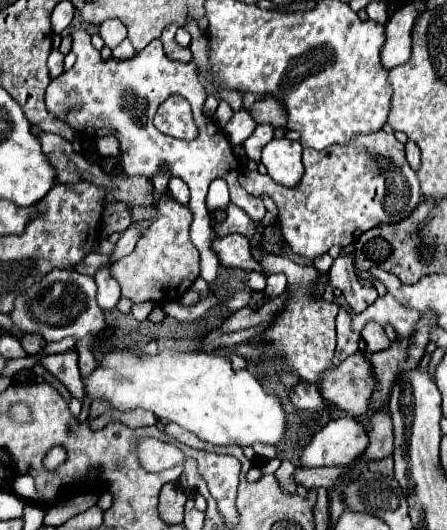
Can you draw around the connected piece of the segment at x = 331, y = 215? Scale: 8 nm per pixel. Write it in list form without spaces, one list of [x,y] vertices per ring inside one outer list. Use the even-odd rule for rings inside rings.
[[[385,131],[355,135],[347,145],[333,145],[325,151],[303,149],[305,173],[299,185],[283,187],[269,175],[245,171],[241,185],[253,195],[267,193],[277,209],[285,241],[303,257],[319,257],[333,245],[345,247],[377,223],[397,223],[421,199],[417,173],[405,159],[405,145]]]

